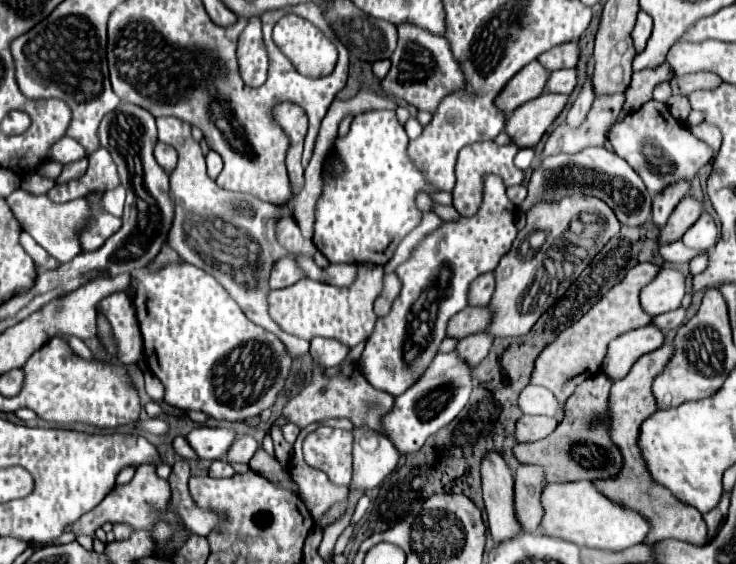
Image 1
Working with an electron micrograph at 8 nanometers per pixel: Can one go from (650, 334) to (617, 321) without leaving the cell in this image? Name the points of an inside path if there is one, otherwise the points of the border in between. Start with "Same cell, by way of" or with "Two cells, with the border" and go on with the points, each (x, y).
Two cells, with the border (602, 371), (601, 368), (608, 352), (608, 345), (616, 337), (632, 329), (644, 327), (644, 325), (652, 322)

